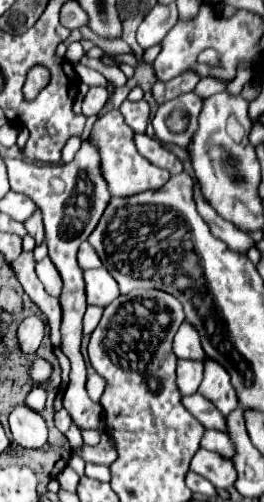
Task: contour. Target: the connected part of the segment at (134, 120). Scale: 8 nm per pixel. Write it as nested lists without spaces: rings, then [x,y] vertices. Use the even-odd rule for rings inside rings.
[[[123,101],[121,115],[125,117],[125,123],[135,133],[145,133],[145,127],[149,123],[149,105],[145,101]]]

